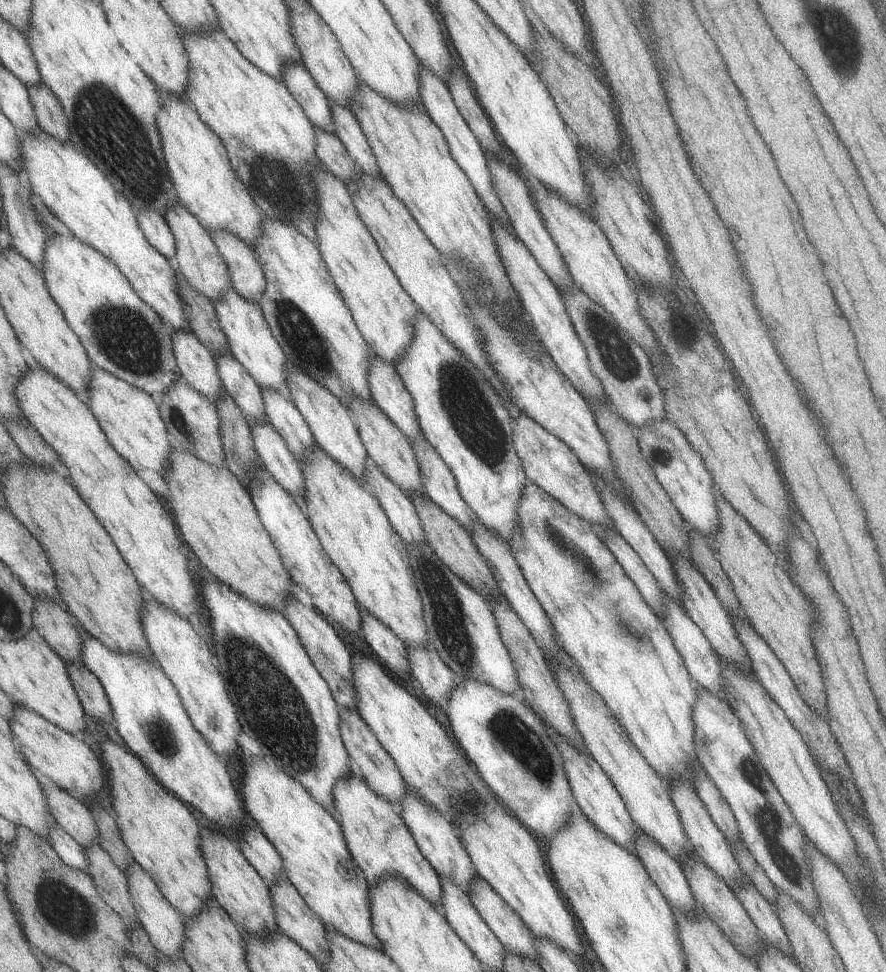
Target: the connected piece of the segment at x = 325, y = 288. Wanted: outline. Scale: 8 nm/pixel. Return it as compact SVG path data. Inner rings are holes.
M265 217L261 229L261 235L253 246L266 279L259 305L272 336L284 351L288 364L292 363L309 377L324 385L330 393L340 399L340 402L343 402L344 406L347 406L347 402L352 397L373 403L367 379L369 358L372 357L372 352L355 325L348 307L344 304L322 260L317 244L290 223L280 219Z

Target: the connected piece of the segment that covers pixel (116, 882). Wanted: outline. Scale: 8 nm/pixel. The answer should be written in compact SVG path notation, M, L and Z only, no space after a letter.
M96 843L84 848L84 854L88 861L87 872L104 902L129 926L139 924L129 897L127 876L124 871L120 870L110 855Z

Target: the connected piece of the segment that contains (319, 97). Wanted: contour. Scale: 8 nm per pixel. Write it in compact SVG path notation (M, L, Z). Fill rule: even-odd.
M290 63L283 70L281 80L293 94L293 97L301 104L302 110L304 110L308 120L314 127L316 127L316 129L325 130L326 132L331 133L335 132L328 97L322 90L320 90L320 88L318 88L316 81L310 76L308 69L303 63Z

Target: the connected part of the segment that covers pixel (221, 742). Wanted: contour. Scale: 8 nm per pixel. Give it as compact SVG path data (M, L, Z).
M143 600L141 625L152 656L170 682L176 687L182 704L210 748L222 759L228 760L238 750L238 718L230 702L224 682L210 662L210 650L196 625L187 618L173 613L153 600Z

